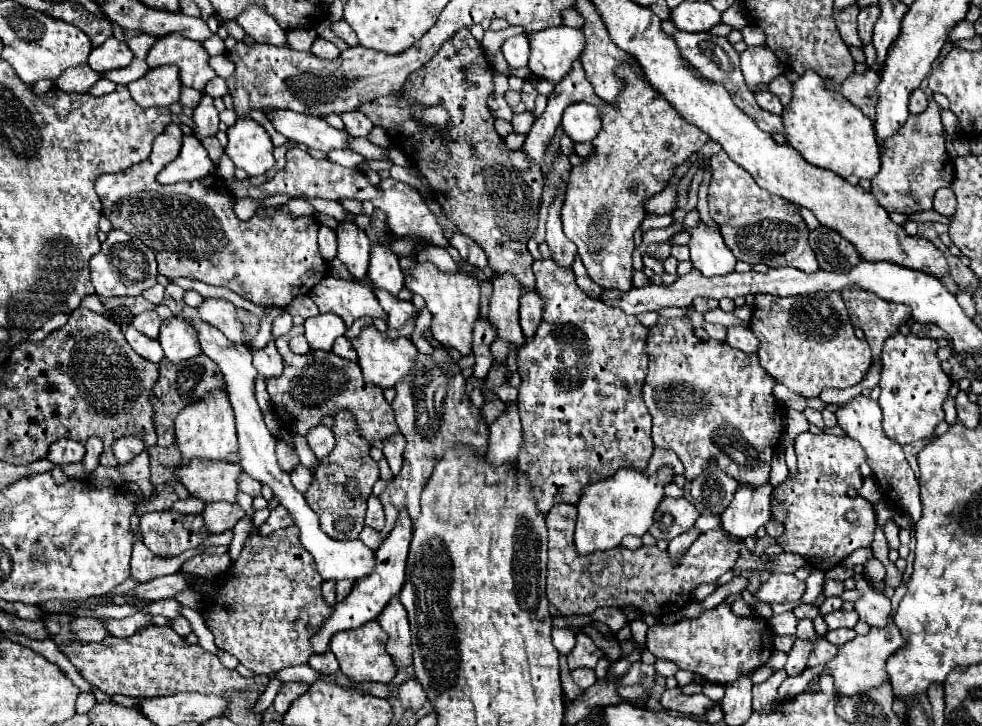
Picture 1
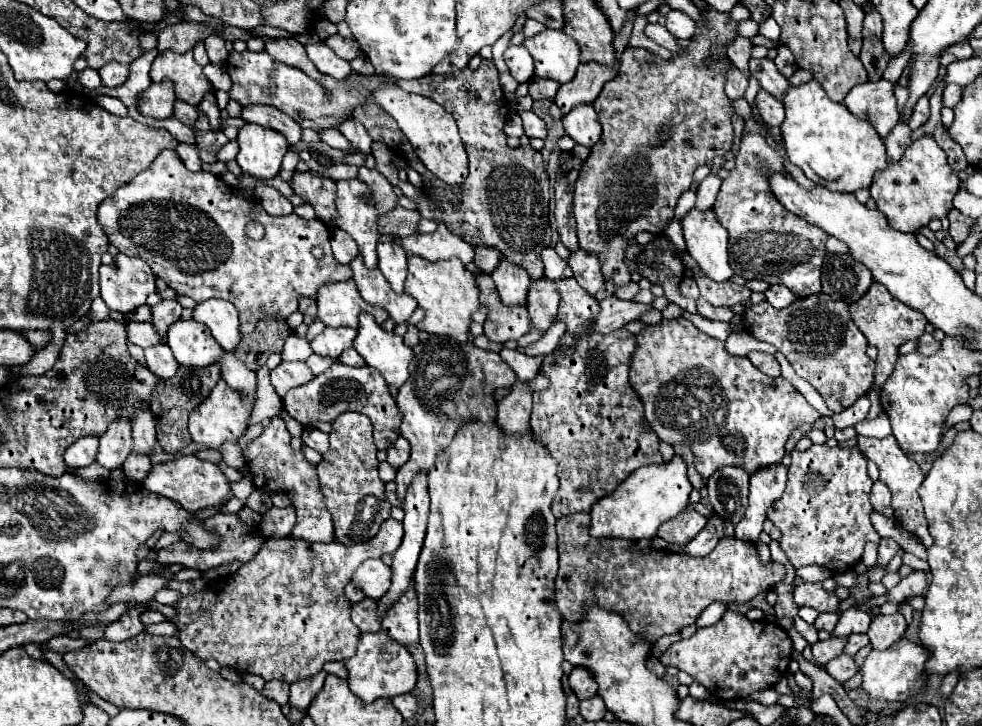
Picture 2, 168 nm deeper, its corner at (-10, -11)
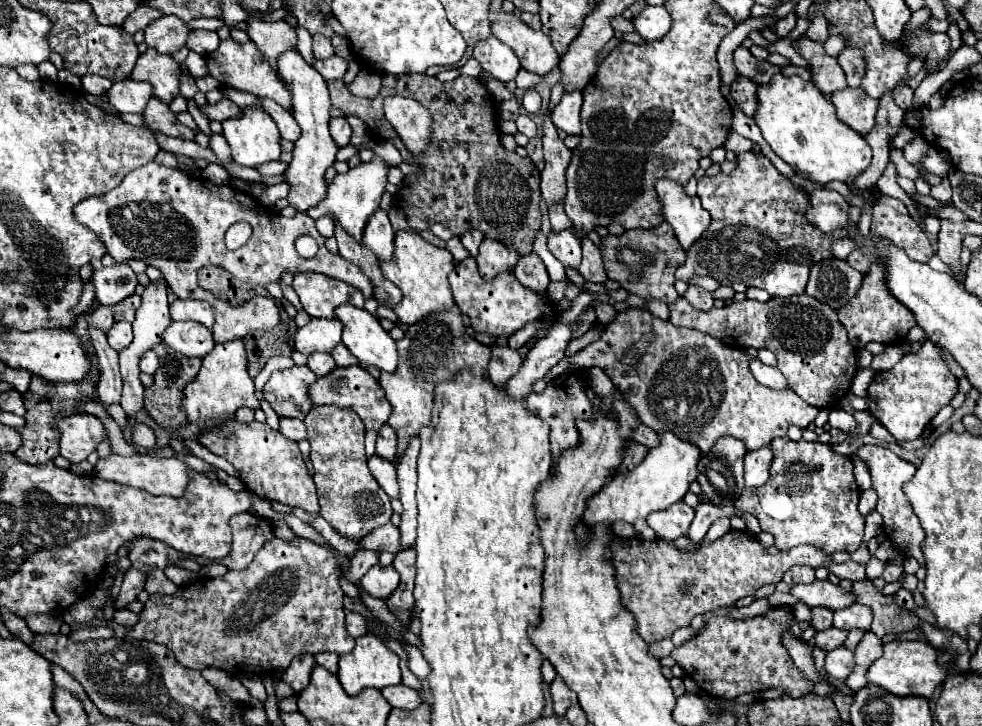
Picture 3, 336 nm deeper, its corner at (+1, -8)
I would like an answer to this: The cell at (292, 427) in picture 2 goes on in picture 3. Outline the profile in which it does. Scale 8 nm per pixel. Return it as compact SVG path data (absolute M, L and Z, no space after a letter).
M232 340L226 344L216 344L214 350L202 358L202 368L194 382L184 388L182 408L190 422L206 418L234 416L238 408L260 409L260 400L254 396L254 382L246 370L246 352L242 340Z

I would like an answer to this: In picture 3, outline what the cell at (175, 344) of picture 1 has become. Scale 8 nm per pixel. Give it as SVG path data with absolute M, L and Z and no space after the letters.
M172 322L164 330L162 340L172 350L176 350L188 358L194 358L194 356L204 358L214 348L210 330L198 322Z

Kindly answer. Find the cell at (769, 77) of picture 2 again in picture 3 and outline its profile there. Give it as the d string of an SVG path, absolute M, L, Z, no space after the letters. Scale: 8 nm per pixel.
M738 46L736 48L736 52L734 52L734 64L738 68L738 74L740 76L746 76L750 80L756 78L756 76L760 76L760 74L764 74L770 68L770 64L766 60L754 58L750 54L750 50L744 48L744 46Z

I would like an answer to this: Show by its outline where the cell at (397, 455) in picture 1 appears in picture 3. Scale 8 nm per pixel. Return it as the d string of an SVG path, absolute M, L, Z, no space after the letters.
M384 424L378 432L378 442L376 442L376 454L380 458L386 458L386 460L394 460L396 458L396 432Z

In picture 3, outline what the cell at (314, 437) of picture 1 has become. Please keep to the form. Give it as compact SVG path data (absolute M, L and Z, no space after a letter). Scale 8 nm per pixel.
M280 418L280 432L294 442L306 440L306 436L308 436L304 422L298 418Z

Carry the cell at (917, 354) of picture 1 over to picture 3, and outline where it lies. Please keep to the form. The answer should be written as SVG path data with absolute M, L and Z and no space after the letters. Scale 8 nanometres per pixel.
M926 340L916 354L904 354L902 360L884 372L876 372L868 388L868 410L894 436L896 442L918 438L938 410L956 396L958 378L942 360L942 348Z

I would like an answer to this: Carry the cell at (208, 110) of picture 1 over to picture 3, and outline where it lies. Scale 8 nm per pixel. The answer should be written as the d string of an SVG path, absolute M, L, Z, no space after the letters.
M182 74L182 80L180 80L180 94L186 98L186 100L192 100L198 92L198 86L194 84L194 78L188 76L188 74Z

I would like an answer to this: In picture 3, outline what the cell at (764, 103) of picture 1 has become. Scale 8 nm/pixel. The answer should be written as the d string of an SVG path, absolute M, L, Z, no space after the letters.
M738 76L732 86L730 86L732 98L736 100L736 104L740 106L740 110L746 116L754 116L756 114L756 106L758 106L758 98L756 98L756 84L744 76Z

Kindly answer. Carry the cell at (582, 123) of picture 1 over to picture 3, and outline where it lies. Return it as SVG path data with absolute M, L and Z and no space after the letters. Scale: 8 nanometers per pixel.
M566 92L560 100L560 104L552 110L550 118L558 130L564 130L566 134L580 136L580 106L582 106L582 92Z

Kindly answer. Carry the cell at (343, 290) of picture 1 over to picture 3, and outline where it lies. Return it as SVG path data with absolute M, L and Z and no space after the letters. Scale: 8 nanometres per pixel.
M316 272L296 274L292 288L312 318L334 318L340 304L350 302L358 308L364 308L366 302L364 294L360 294L356 286L348 286L346 282Z

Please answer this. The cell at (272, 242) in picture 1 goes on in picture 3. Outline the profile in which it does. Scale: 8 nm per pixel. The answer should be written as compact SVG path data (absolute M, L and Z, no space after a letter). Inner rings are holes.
M150 160L148 164L132 170L120 182L120 186L116 186L108 194L94 196L94 198L88 198L88 200L76 204L74 206L74 216L78 218L78 222L82 222L84 226L88 226L104 242L108 254L116 262L144 260L148 266L154 266L154 268L158 268L164 274L164 280L168 284L168 288L178 298L194 298L194 300L206 300L206 302L210 302L216 308L216 324L212 328L212 334L214 334L216 344L224 344L224 342L232 340L232 336L228 334L228 332L232 332L232 328L226 328L226 326L232 326L232 322L228 324L228 320L232 320L232 306L228 302L222 302L220 298L212 296L208 290L196 286L196 274L198 274L198 270L204 268L204 266L210 266L210 264L220 266L226 272L230 272L232 276L244 278L244 282L256 284L256 286L262 286L262 288L266 288L270 282L280 282L280 278L282 278L284 272L292 272L292 274L300 274L300 272L306 272L306 270L324 272L326 276L344 280L344 282L360 288L366 298L372 298L370 280L362 274L362 270L356 264L344 260L340 254L330 254L326 250L326 246L324 246L324 240L326 238L320 236L320 232L314 226L314 220L308 214L296 214L294 218L284 218L282 214L270 212L268 208L260 206L258 200L252 198L246 192L240 192L240 190L236 190L236 188L232 188L228 184L226 186L216 186L216 184L212 184L212 182L200 178L200 176L188 176L188 174L184 174L178 168L162 166L156 160ZM238 220L250 222L252 228L254 228L254 234L248 240L248 244L244 244L242 248L228 250L226 244L224 244L224 232L228 230L228 226L232 226ZM302 234L310 234L318 242L318 246L320 246L318 256L314 256L312 260L304 260L302 256L298 256L298 252L294 248L294 240L298 236L302 236Z

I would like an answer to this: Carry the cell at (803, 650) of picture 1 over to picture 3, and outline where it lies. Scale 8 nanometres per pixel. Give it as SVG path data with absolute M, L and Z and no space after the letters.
M828 628L824 632L816 632L816 636L814 636L816 646L822 648L822 650L826 650L826 652L842 646L844 640L846 640L846 632L838 630L838 628Z

